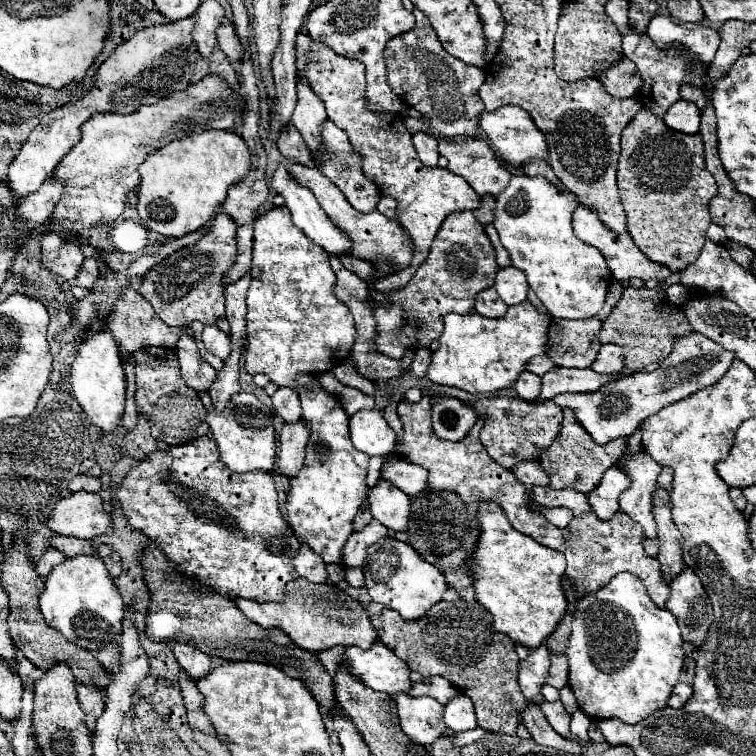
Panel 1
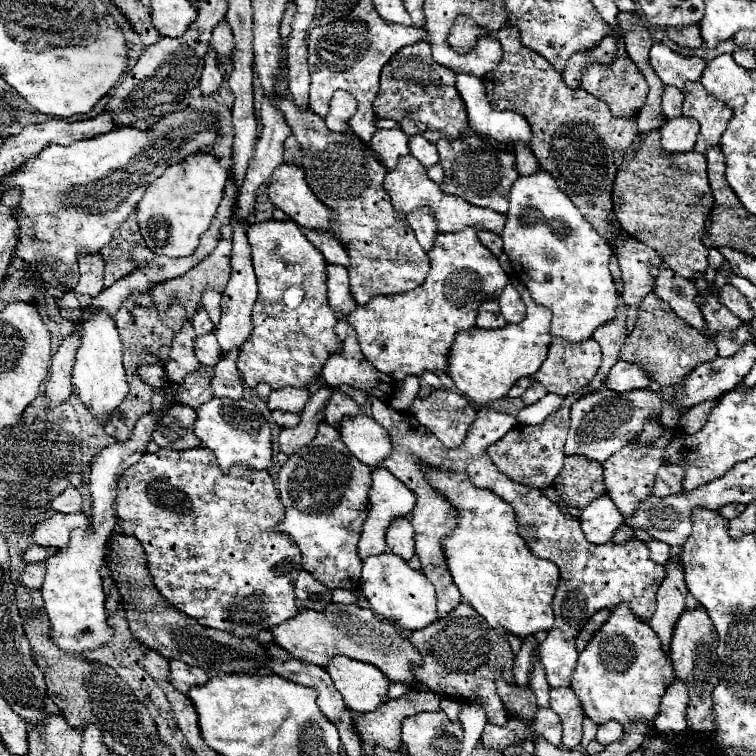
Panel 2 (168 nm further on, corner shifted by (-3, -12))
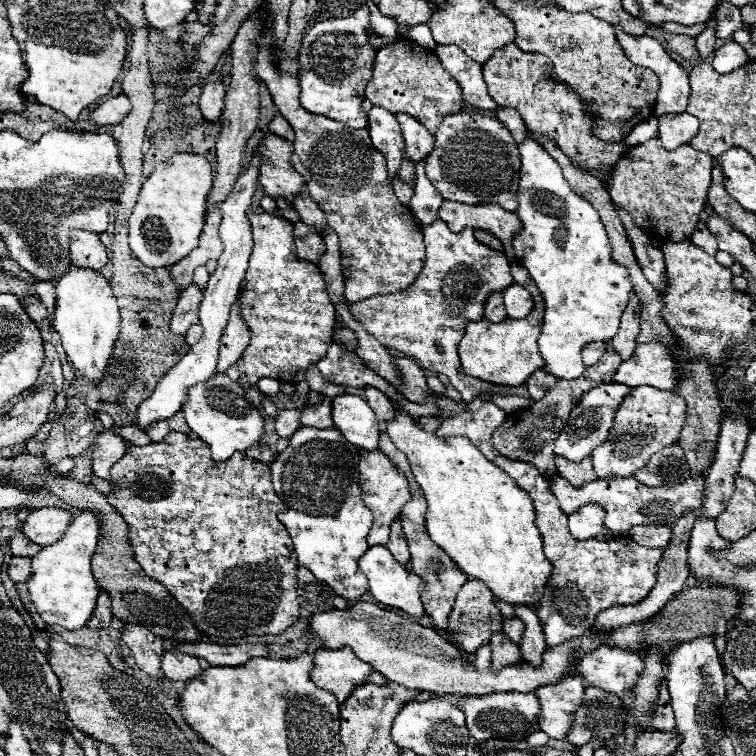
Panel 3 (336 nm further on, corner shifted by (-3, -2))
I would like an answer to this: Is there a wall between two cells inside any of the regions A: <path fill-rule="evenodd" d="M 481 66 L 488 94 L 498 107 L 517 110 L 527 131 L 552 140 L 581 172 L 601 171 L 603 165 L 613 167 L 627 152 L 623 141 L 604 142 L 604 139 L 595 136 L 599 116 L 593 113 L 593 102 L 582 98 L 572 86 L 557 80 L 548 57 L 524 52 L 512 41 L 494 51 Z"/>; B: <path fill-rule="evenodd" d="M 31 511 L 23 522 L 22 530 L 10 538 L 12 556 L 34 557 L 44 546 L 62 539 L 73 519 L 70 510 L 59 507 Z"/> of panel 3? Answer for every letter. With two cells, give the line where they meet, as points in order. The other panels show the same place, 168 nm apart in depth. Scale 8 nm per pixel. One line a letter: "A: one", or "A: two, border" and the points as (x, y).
A: one
B: two, border (21, 531), (30, 539), (43, 546)

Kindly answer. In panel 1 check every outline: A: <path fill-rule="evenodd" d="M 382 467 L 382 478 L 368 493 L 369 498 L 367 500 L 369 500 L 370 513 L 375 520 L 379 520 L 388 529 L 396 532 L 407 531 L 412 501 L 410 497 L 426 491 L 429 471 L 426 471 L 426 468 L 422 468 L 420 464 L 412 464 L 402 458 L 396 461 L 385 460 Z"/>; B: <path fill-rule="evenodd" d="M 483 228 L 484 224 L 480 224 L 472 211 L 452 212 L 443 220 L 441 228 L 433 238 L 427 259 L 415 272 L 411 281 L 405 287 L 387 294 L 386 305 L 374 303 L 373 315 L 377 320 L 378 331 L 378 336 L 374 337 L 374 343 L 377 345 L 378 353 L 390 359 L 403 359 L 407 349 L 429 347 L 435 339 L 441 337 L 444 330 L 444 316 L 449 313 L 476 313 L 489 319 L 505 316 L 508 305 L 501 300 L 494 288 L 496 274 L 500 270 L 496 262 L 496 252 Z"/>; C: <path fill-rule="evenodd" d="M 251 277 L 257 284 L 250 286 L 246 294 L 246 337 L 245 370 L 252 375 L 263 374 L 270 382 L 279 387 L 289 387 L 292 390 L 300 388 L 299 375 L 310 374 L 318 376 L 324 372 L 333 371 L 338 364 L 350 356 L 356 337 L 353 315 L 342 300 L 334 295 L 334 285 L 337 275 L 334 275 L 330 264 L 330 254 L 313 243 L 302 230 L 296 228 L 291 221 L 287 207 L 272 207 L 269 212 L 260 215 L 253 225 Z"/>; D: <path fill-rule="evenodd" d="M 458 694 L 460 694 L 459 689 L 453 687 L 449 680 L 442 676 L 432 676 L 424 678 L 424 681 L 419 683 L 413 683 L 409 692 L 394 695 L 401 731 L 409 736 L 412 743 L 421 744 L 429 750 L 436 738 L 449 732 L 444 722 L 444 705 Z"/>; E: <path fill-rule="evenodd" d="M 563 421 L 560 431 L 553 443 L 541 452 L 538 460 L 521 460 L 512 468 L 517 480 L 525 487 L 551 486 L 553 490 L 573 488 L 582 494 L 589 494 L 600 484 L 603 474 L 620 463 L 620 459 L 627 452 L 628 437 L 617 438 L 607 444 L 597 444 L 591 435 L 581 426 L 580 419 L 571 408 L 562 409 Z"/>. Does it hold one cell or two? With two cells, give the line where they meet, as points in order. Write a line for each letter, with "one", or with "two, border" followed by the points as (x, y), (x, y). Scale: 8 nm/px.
A: two, border (381, 478), (392, 482), (410, 496)
B: two, border (493, 287), (486, 287), (474, 298), (474, 312)
C: one
D: two, border (407, 692), (416, 696), (433, 697), (443, 705)
E: two, border (538, 460), (538, 463), (548, 477), (549, 484)

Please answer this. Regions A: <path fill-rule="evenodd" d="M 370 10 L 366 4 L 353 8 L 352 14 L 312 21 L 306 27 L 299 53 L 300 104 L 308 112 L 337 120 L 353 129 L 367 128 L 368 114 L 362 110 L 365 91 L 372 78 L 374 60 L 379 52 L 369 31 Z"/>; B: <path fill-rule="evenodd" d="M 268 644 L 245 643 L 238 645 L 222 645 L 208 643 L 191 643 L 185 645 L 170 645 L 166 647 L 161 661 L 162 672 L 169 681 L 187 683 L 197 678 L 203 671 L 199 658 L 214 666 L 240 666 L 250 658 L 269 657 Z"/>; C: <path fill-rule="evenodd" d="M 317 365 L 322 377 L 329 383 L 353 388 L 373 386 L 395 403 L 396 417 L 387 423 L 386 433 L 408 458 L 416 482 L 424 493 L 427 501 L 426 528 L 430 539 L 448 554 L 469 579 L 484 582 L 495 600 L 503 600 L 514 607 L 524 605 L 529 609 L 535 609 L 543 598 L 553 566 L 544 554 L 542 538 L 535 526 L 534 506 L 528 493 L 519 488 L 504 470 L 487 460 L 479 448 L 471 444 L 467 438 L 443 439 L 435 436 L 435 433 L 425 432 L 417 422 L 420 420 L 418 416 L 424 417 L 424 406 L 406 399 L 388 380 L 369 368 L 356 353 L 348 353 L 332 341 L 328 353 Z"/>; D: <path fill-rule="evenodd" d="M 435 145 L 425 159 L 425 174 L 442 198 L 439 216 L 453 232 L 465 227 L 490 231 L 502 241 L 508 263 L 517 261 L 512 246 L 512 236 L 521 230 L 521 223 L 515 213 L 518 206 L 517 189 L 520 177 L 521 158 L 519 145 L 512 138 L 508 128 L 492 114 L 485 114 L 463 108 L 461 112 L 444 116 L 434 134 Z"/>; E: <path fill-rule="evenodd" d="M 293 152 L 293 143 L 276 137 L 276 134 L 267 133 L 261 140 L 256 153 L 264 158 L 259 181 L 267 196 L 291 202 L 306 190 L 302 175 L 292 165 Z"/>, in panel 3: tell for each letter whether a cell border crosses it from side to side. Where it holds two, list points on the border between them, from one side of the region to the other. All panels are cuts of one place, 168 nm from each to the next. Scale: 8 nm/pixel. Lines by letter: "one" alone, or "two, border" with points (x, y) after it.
A: one
B: two, border (168, 647), (184, 651), (199, 657)
C: two, border (395, 405), (406, 412), (417, 420)
D: two, border (444, 200), (456, 200), (471, 204), (493, 202), (514, 212)
E: one

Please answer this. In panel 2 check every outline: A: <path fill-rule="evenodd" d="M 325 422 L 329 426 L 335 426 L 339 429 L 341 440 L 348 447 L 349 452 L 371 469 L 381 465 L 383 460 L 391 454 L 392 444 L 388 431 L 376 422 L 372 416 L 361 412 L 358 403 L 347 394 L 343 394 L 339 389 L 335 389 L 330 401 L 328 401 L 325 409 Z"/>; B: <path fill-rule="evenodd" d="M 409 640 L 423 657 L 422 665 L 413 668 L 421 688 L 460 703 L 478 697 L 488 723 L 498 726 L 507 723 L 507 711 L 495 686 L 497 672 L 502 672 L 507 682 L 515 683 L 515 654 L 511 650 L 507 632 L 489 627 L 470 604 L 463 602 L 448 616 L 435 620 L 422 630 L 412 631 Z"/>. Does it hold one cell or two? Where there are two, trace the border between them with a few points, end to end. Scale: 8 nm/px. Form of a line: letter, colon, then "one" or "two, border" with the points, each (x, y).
A: two, border (360, 411), (354, 414), (346, 414), (340, 420), (338, 428)
B: one

